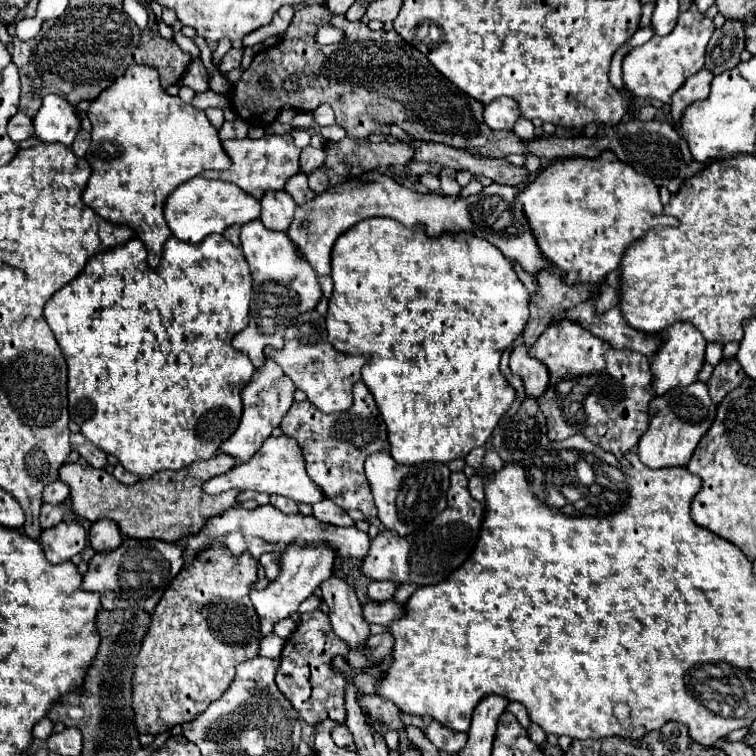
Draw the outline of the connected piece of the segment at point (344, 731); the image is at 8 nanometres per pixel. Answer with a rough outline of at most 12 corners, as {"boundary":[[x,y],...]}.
{"boundary":[[343,724],[331,736],[339,748],[355,750],[353,736]]}

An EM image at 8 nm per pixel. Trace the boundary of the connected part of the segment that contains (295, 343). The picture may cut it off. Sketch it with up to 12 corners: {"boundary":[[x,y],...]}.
{"boundary":[[301,314],[281,350],[265,348],[325,414],[353,406],[367,362],[329,344],[325,318]]}

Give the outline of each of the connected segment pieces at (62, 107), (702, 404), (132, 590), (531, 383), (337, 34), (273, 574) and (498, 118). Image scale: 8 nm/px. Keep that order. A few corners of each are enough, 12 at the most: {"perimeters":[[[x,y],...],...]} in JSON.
{"perimeters":[[[47,94],[33,118],[41,142],[71,146],[81,130],[75,104]],[[707,384],[655,396],[637,444],[649,468],[685,466],[713,420]],[[127,540],[91,558],[83,588],[105,610],[153,610],[185,544]],[[527,346],[511,350],[509,368],[521,376],[527,396],[539,398],[549,384],[545,364]],[[323,24],[315,40],[317,44],[335,44],[343,38],[343,30]],[[263,554],[261,566],[269,580],[279,576],[279,554]],[[507,96],[485,106],[485,124],[513,130],[519,106]]]}

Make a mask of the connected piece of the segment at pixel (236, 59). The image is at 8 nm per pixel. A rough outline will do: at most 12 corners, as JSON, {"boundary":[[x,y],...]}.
{"boundary":[[231,48],[219,70],[229,72],[241,64],[243,50]]}

